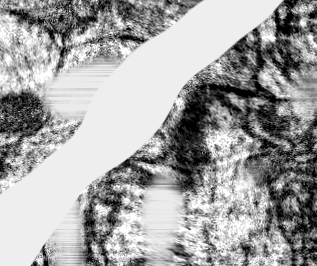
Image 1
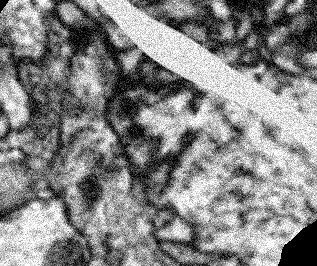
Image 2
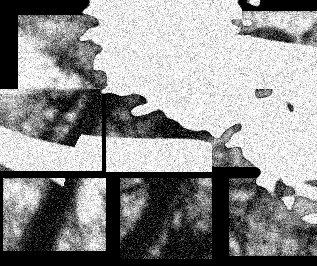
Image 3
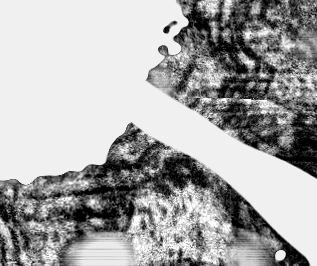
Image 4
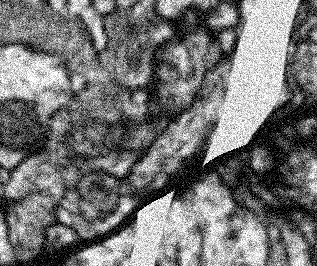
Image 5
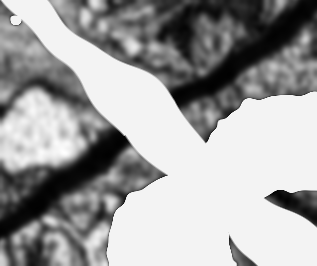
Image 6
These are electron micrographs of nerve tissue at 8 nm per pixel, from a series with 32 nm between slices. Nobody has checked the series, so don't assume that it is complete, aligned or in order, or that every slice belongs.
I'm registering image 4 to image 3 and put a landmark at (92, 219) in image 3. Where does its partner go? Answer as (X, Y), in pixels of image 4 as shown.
(211, 223)

